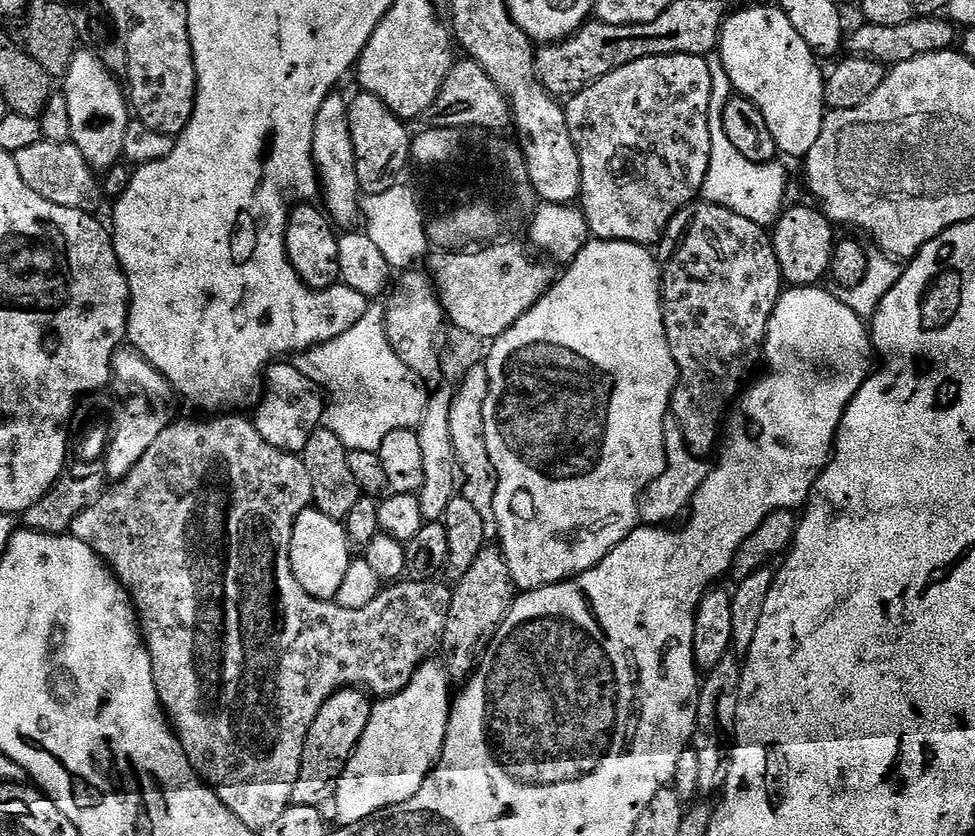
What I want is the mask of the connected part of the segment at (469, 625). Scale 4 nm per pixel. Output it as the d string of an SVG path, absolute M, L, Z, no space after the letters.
M485 546L479 549L475 556L472 565L461 574L460 581L454 584L450 614L442 641L442 653L444 652L445 656L443 659L446 661L448 675L453 681L460 680L459 682L467 681L481 667L476 651L491 636L493 639L499 633L502 622L507 618L518 595L518 589L510 574L510 566L499 547Z

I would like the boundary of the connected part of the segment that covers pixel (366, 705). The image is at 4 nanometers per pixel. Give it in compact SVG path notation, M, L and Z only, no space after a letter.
M355 686L341 688L318 710L318 718L308 731L304 753L300 763L300 781L292 795L293 801L302 806L319 808L327 799L336 798L338 782L354 754L362 734L366 734L366 722L370 722L373 701L367 691Z

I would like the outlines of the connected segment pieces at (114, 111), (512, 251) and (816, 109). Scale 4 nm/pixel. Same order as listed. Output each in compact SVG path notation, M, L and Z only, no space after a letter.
M92 50L77 51L68 73L62 77L62 84L62 95L70 110L70 143L82 150L82 158L86 158L93 172L105 174L121 163L124 154L126 130L130 123L130 100L125 85Z
M492 242L475 250L436 250L426 260L447 323L485 342L506 334L506 330L510 330L522 314L529 312L558 279L557 269L537 258L527 247L500 243Z
M756 4L753 8L744 8L725 19L720 28L718 51L722 58L722 66L726 66L726 74L730 74L733 89L746 97L758 110L762 110L762 118L766 118L766 127L774 138L777 149L788 156L803 158L810 154L814 142L818 142L818 134L822 134L822 122L826 115L824 103L825 73L820 73L821 61L815 52L802 42L802 34L790 26L790 18L779 6L767 8L764 4Z

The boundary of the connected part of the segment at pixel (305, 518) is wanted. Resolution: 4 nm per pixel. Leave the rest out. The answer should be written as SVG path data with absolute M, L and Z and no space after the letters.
M315 506L298 514L290 538L290 566L294 570L294 578L298 578L298 583L308 596L335 601L338 586L342 586L342 578L346 578L346 570L353 559L354 552L341 521L322 514Z

